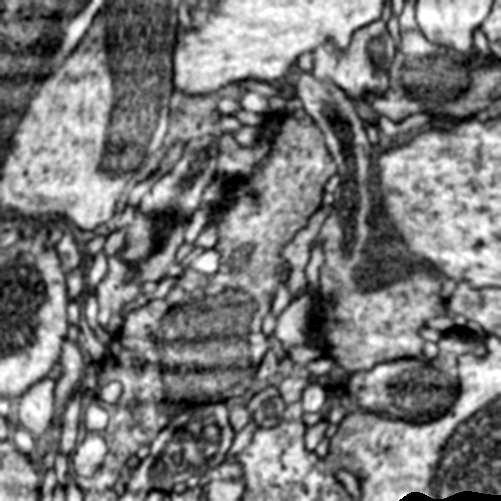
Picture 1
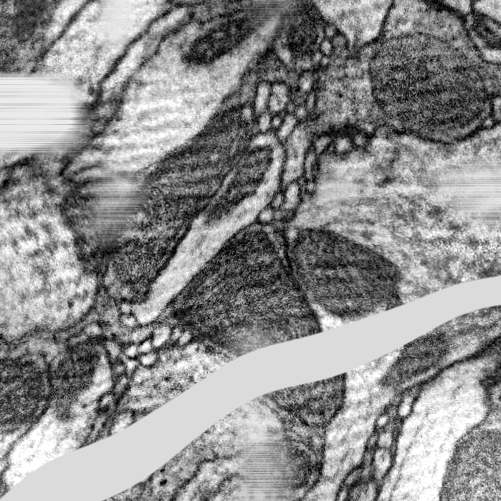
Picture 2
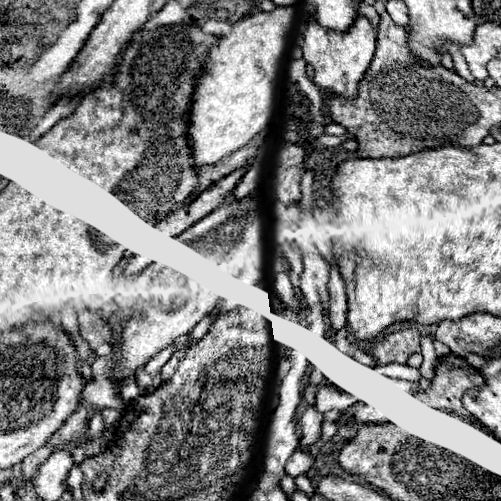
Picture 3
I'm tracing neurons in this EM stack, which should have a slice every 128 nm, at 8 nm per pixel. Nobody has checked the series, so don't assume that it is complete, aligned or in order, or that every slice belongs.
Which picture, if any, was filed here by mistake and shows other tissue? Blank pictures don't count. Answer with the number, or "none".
none

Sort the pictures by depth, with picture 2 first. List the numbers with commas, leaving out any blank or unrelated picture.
2, 3, 1

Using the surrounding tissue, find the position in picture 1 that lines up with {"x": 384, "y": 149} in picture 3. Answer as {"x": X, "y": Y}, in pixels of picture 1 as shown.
{"x": 395, "y": 131}

